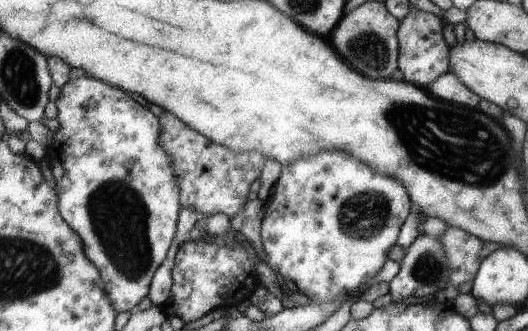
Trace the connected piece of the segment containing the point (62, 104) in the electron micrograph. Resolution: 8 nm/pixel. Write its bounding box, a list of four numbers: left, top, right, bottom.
[47,73,182,313]

